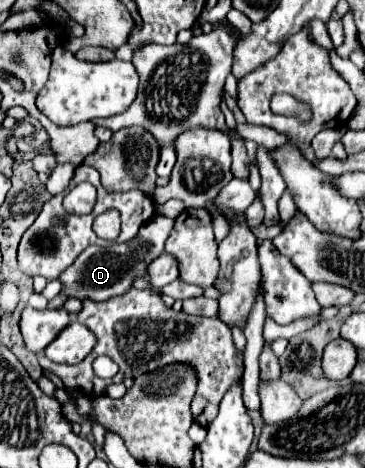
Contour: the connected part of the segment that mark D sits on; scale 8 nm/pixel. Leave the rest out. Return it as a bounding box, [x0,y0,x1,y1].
[48,215,174,309]

